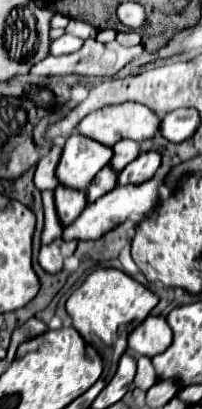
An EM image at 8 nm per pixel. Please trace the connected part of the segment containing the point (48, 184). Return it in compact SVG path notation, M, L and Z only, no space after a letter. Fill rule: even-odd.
M54 146L36 166L36 174L34 174L34 184L38 190L54 190L58 186L58 178L56 178L56 166L60 162L60 154L62 148Z

